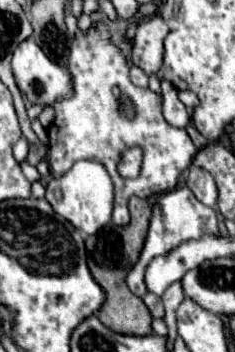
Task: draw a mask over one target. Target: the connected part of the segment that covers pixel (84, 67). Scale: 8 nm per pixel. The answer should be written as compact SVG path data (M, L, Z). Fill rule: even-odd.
M103 21L91 23L91 27L85 33L83 31L75 33L75 43L71 47L71 57L69 57L69 71L71 71L73 95L71 99L59 99L59 103L53 103L55 121L47 129L49 167L55 175L63 175L79 159L91 159L103 163L115 183L113 223L127 225L129 199L133 195L147 199L155 193L171 191L179 183L181 173L191 165L197 147L193 145L185 129L171 127L163 119L161 95L153 93L149 87L135 87L131 83L127 59L123 51L111 41L109 27ZM115 85L119 85L123 97L131 99L135 107L133 117L125 115L121 101L111 93ZM129 147L141 147L143 151L141 175L135 179L125 179L117 173L119 155L123 155Z

